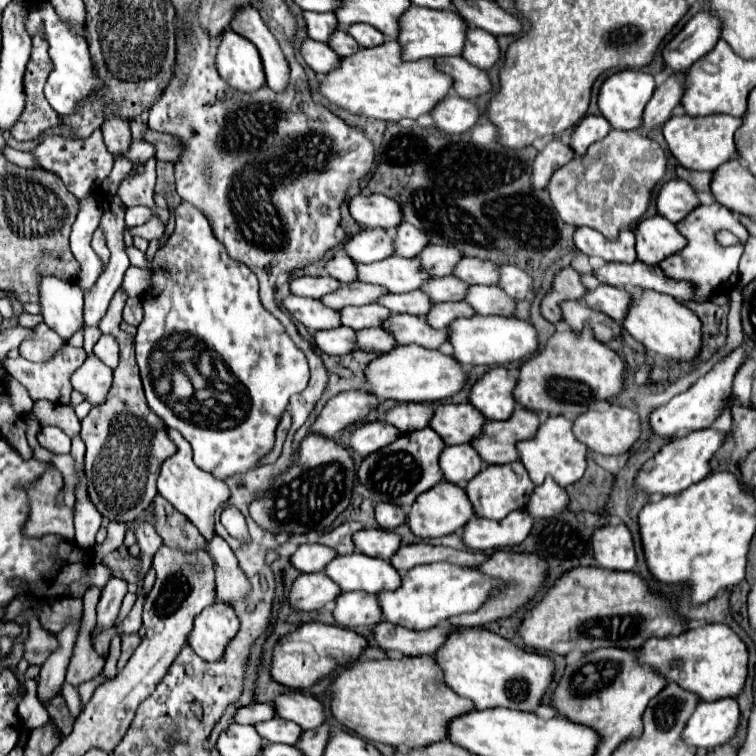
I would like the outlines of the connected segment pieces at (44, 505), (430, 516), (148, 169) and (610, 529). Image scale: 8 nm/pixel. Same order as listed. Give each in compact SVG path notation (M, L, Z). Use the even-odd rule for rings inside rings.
M50 468L32 488L28 488L30 496L30 518L26 522L24 532L28 536L44 536L44 534L60 534L68 540L74 540L74 522L72 510L64 504L56 504L56 496L62 490L62 474L56 468Z
M442 480L440 484L436 484L434 488L430 488L428 492L422 492L416 502L412 504L410 512L408 512L408 526L412 528L412 532L416 536L422 538L438 538L438 536L446 536L452 532L458 532L470 518L474 516L472 512L472 504L466 496L466 490Z
M151 158L144 164L144 170L138 172L134 178L126 178L120 188L118 196L124 202L124 206L147 206L160 217L166 229L169 219L169 210L162 209L154 201L156 185L156 159Z
M608 524L598 528L592 538L594 558L600 568L608 570L632 570L636 566L634 540L626 524Z

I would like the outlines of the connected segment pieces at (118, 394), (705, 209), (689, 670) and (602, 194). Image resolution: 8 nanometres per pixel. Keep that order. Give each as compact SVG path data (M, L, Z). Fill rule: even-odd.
M118 288L110 300L110 306L100 320L100 330L112 334L120 342L120 366L114 370L114 384L104 404L90 410L82 420L82 440L86 442L86 484L88 496L98 512L114 522L134 522L152 504L156 496L156 478L160 464L176 452L176 446L168 438L166 424L152 412L152 426L148 424L150 408L144 400L140 372L134 360L134 336L120 330L122 308L128 294Z
M712 202L710 206L704 206L704 204L698 206L680 224L676 224L676 228L682 232L682 236L688 240L688 244L686 244L684 250L680 250L674 256L660 262L662 272L668 278L688 280L688 282L696 284L696 296L698 296L696 302L704 302L706 298L716 296L716 294L728 294L732 288L736 288L736 284L738 284L738 262L740 262L740 256L742 256L746 240L748 240L748 232L738 222L738 218L728 208L724 208L722 204ZM722 228L730 230L738 238L738 244L726 246L726 248L720 246L714 240L714 234Z
M706 624L700 628L692 628L682 632L680 636L666 638L650 638L644 642L642 650L638 650L640 662L648 662L658 674L662 674L668 682L676 682L682 688L698 694L702 700L712 702L720 698L736 698L744 690L744 682L748 676L748 648L740 640L740 636L726 624Z
M610 130L604 140L596 142L588 148L588 154L576 156L566 166L562 166L554 172L554 176L548 184L550 198L554 202L556 212L560 214L560 218L566 224L572 224L576 228L588 226L588 228L598 230L606 238L618 238L620 230L634 228L640 222L640 218L644 216L644 212L648 210L652 190L666 176L666 162L668 162L666 154L660 148L660 144L650 140L646 134L642 134L638 130L628 130L628 132Z

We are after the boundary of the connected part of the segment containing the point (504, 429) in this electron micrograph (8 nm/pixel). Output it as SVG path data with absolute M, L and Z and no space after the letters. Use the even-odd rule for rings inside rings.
M518 406L510 420L486 422L482 434L472 440L472 446L486 464L508 464L518 460L516 442L532 438L538 426L538 414Z

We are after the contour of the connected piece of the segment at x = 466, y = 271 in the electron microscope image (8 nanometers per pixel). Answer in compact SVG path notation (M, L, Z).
M462 258L454 270L454 276L464 280L466 284L498 284L500 266L490 264L488 260Z

